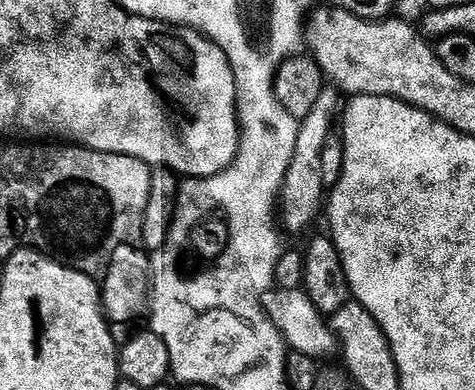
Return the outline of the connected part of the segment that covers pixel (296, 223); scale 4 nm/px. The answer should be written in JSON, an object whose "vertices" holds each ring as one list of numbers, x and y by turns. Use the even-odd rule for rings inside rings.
{"vertices":[[324,84,313,111,300,120,297,146,293,163,290,164,283,188,280,192,279,209,281,219,293,231,303,231,311,226,325,209,327,186,325,187,325,145,329,139,333,121,338,118,343,103,343,93,338,86]]}

